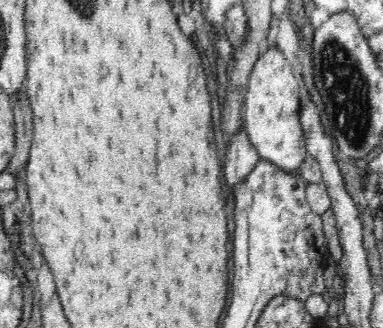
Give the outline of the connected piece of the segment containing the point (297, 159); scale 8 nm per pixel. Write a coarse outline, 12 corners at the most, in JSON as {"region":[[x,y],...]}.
{"region":[[264,46],[249,78],[243,129],[286,172],[306,155],[299,81]]}

